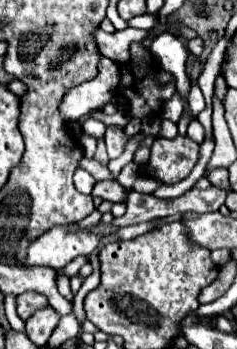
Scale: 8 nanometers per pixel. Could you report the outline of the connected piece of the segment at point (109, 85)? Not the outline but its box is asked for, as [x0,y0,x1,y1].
[59,56,115,120]

